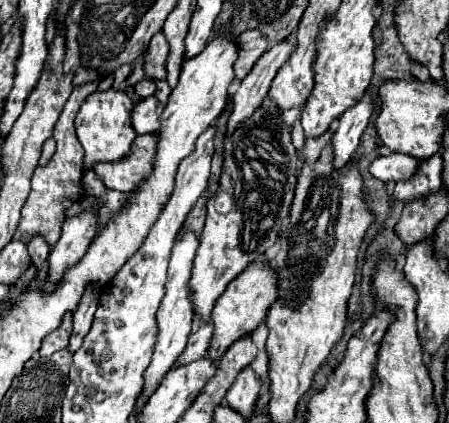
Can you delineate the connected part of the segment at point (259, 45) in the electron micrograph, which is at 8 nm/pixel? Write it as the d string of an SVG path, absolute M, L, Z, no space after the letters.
M245 30L243 34L237 36L237 48L239 48L239 56L237 62L233 64L233 70L235 70L235 80L241 80L249 74L257 58L265 52L267 42L257 30Z

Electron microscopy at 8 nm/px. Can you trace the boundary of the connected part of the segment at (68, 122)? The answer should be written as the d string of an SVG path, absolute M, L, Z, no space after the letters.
M89 82L87 86L75 86L61 116L59 116L59 122L55 126L55 132L53 132L53 138L57 142L57 150L53 154L53 158L45 164L45 166L37 166L35 172L33 172L33 178L31 178L31 194L21 210L21 220L19 220L19 226L17 226L17 232L13 236L13 240L19 240L19 242L29 242L29 238L41 234L45 236L47 244L55 246L55 242L59 240L61 236L61 224L65 222L65 210L69 204L73 204L75 200L81 198L83 194L83 188L81 188L81 172L83 172L83 150L81 150L81 144L77 142L77 136L75 136L75 126L73 126L73 120L75 120L75 114L79 110L79 106L83 104L85 96L89 96L89 92L97 90L97 82Z

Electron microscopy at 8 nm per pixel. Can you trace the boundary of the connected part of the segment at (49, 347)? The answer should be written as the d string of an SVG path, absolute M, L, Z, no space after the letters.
M65 314L61 326L43 338L43 344L39 348L39 356L45 358L45 356L51 356L57 350L67 348L69 336L71 336L71 314Z

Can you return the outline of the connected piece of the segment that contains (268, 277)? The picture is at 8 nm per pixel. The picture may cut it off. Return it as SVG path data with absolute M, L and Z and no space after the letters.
M251 264L247 270L243 270L215 302L215 308L211 312L211 322L215 330L207 350L207 358L213 358L213 362L217 362L233 342L253 332L265 320L269 304L275 298L277 298L277 274L271 266Z

